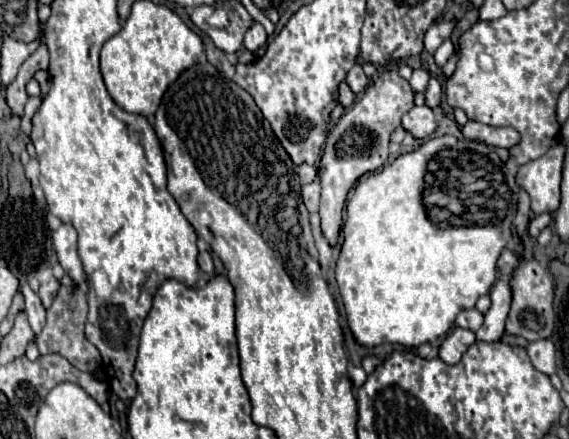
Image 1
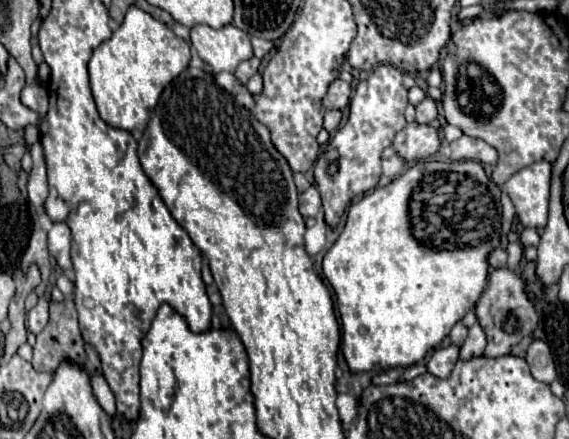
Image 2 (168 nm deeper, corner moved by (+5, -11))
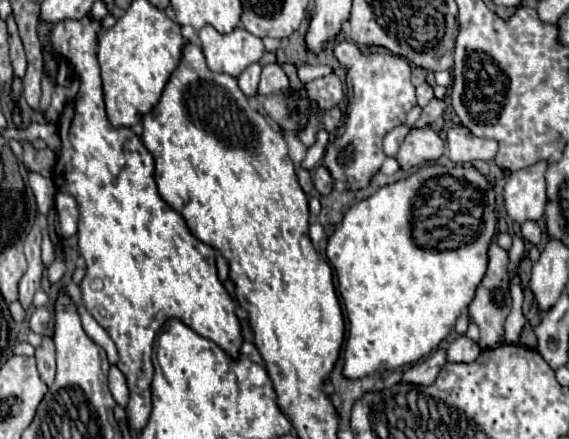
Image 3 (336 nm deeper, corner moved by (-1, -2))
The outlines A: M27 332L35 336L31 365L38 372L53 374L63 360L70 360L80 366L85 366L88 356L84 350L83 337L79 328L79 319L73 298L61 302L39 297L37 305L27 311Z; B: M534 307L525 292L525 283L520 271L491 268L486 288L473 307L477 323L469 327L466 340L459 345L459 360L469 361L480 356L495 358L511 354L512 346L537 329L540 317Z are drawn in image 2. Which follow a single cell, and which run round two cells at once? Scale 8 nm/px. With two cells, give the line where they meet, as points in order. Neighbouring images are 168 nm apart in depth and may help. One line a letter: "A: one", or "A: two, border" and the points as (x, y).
A: two, border (49, 299), (48, 320), (35, 336)
B: two, border (477, 322), (483, 330), (486, 341), (482, 352), (483, 355)

